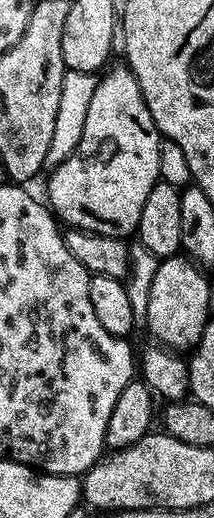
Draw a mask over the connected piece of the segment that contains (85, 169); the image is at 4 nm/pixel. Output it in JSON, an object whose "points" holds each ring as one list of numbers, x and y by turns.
{"points":[[126,65,113,67,100,78,97,89,89,101,89,109,85,113,85,125,77,149,50,172,51,176,47,179,48,200,46,199,46,202,50,210,64,224,68,223,66,225,68,228,122,239,134,236,138,232,141,209,149,197,149,189,153,189,153,185,160,182,161,136,159,130,155,128,153,117,149,117,149,109,141,97,141,89,131,68]]}

